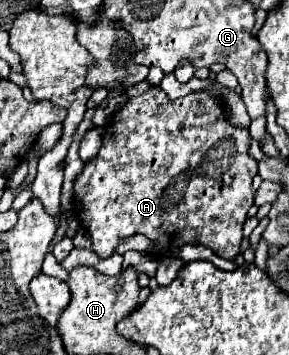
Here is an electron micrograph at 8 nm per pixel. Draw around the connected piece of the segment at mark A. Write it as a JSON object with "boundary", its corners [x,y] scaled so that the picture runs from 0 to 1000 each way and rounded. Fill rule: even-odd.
{"boundary":[[[522,248],[516,259],[453,276],[391,327],[391,338],[363,355],[363,389],[356,389],[356,411],[349,411],[336,445],[322,445],[315,456],[301,456],[287,468],[287,485],[260,501],[260,586],[266,586],[266,614],[301,642],[301,654],[315,665],[322,710],[343,727],[377,727],[426,670],[446,670],[460,659],[495,659],[529,687],[529,699],[522,699],[529,721],[557,715],[557,721],[599,721],[599,727],[612,727],[619,704],[640,687],[702,687],[702,693],[723,693],[751,721],[785,727],[785,732],[813,732],[820,715],[827,715],[827,699],[834,699],[834,676],[841,676],[841,625],[855,620],[855,592],[875,580],[875,558],[882,558],[882,535],[869,530],[869,513],[875,513],[875,496],[889,490],[889,456],[855,434],[862,394],[869,394],[862,366],[813,361],[813,355],[792,349],[785,321],[779,321],[765,287],[744,276],[744,265],[730,254],[696,254],[696,259],[647,265],[640,276],[585,282],[585,270],[557,248]]]}

